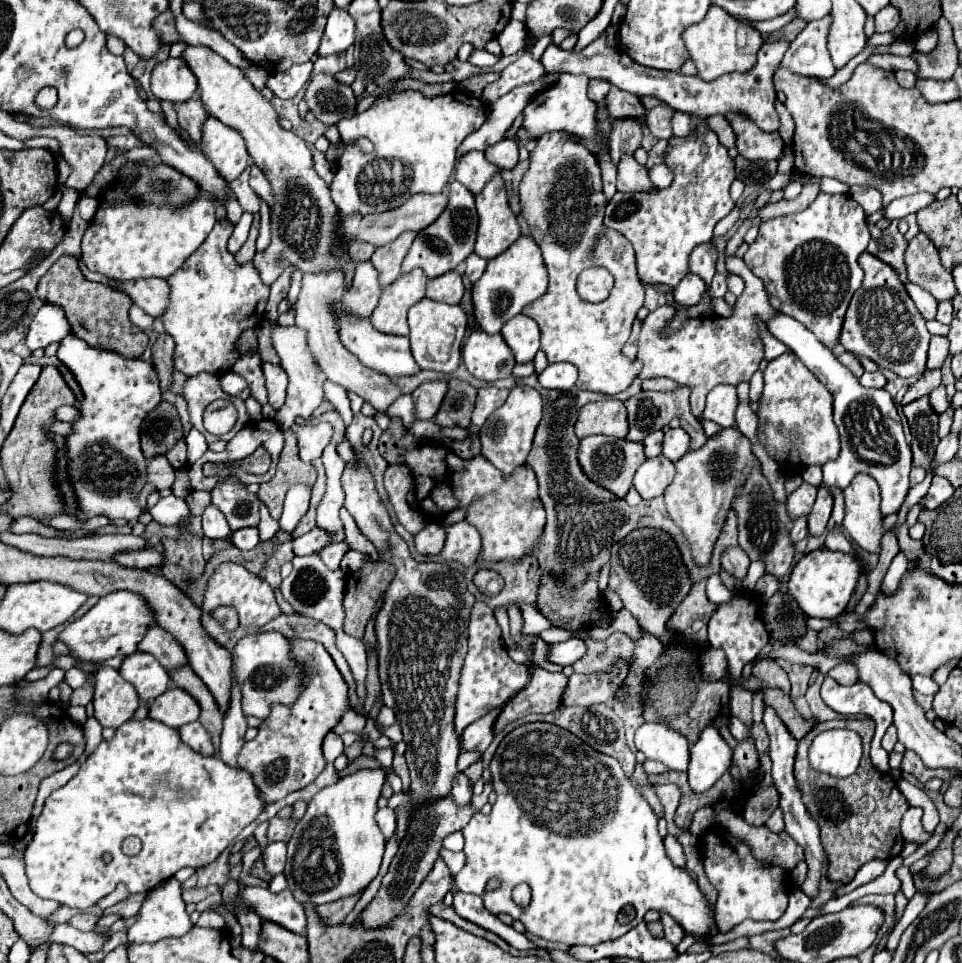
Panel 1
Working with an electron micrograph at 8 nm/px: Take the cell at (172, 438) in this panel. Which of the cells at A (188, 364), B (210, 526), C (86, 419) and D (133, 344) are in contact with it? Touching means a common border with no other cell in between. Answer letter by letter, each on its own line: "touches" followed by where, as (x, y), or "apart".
A: apart
B: apart
C: touches (140, 430)
D: apart

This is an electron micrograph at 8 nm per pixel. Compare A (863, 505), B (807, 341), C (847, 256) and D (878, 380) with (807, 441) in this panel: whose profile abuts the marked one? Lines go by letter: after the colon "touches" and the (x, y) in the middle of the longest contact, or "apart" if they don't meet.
A: apart
B: touches (832, 403)
C: apart
D: apart

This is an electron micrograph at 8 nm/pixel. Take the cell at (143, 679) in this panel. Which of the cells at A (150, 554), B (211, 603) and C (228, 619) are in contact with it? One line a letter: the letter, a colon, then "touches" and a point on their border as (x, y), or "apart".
A: apart
B: apart
C: apart

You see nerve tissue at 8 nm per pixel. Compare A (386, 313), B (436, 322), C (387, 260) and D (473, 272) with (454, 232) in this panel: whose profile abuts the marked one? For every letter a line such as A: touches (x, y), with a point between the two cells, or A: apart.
A: touches (420, 269)
B: apart
C: touches (407, 253)
D: touches (467, 257)

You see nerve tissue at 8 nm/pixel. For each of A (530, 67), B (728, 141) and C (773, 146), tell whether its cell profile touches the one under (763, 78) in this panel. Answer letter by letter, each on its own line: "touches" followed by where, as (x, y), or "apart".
A: touches (543, 66)
B: touches (714, 114)
C: touches (752, 121)

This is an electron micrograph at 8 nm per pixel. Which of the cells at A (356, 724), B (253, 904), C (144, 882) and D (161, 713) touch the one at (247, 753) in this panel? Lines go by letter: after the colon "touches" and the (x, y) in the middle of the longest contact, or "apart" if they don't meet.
A: touches (340, 718)
B: apart
C: touches (254, 784)
D: apart

